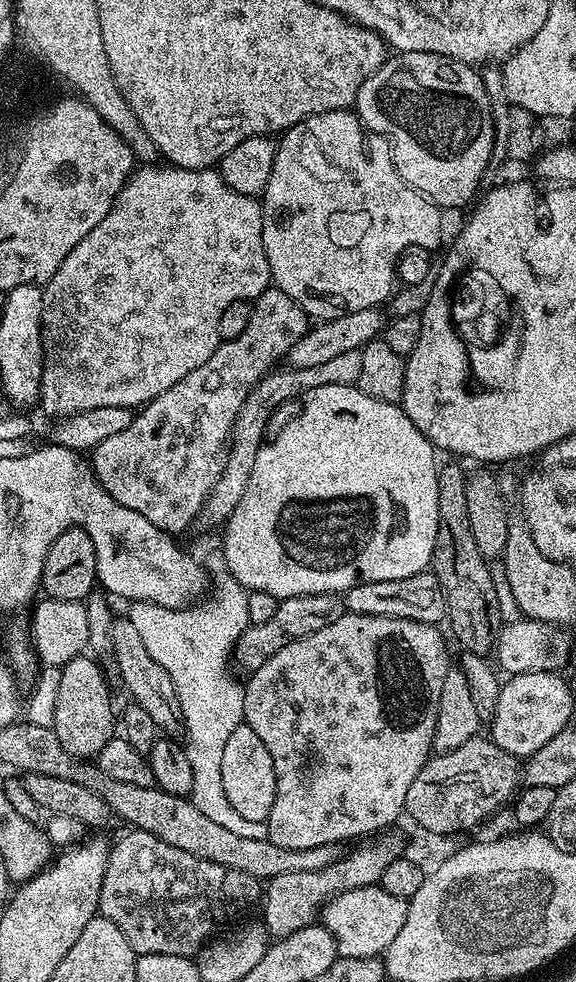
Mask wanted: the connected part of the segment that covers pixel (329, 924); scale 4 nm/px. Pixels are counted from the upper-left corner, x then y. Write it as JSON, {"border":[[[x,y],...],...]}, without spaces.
{"border":[[[371,884],[332,897],[322,909],[322,923],[334,938],[337,957],[370,960],[379,957],[390,946],[390,942],[394,942],[407,913],[407,900],[394,898],[394,894],[386,894],[377,885]]]}

